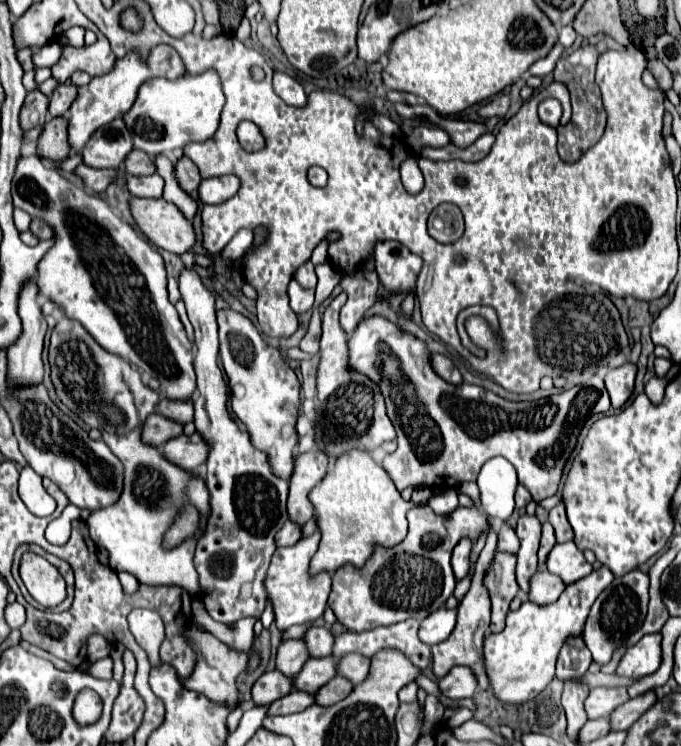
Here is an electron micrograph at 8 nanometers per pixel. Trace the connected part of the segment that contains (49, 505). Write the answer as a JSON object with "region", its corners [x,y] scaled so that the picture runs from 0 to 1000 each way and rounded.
{"region":[[[32,627],[29,633],[29,668],[50,692],[73,692],[82,684],[82,670],[70,665],[62,651],[62,641],[47,627]]]}

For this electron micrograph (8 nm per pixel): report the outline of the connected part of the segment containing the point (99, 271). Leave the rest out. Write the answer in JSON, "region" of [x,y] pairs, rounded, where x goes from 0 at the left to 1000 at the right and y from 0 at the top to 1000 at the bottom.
{"region":[[[29,209],[23,220],[21,247],[18,247],[21,276],[32,279],[50,292],[68,295],[79,306],[82,327],[68,338],[56,354],[56,386],[59,394],[70,397],[82,410],[91,410],[100,426],[115,429],[135,453],[159,472],[191,483],[206,499],[217,499],[232,507],[244,525],[244,534],[273,536],[285,531],[288,499],[282,493],[282,461],[273,453],[273,442],[261,426],[258,413],[247,402],[244,389],[244,362],[238,343],[209,322],[200,308],[173,292],[164,279],[141,260],[126,260],[126,255],[94,239],[79,225],[68,225],[65,214],[56,209]]]}

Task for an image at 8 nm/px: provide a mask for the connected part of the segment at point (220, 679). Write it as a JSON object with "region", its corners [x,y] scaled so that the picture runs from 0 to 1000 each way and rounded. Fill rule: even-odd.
{"region":[[[279,839],[273,845],[273,853],[276,853],[279,866],[291,877],[291,890],[288,890],[282,906],[273,912],[270,922],[285,925],[285,928],[302,933],[305,938],[314,938],[317,944],[326,944],[326,946],[332,946],[338,952],[344,952],[347,946],[352,946],[355,944],[355,930],[347,922],[347,909],[349,909],[349,903],[355,903],[361,898],[367,877],[364,874],[349,874],[349,871],[332,866],[329,861],[323,861],[320,855],[314,855],[308,847],[291,845],[285,839]]]}

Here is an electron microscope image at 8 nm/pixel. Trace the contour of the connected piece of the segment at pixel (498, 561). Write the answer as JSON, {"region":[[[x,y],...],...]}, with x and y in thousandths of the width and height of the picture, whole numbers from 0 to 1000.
{"region":[[[728,737],[728,745],[711,772],[711,786],[714,786],[714,791],[720,796],[720,807],[722,807],[720,847],[734,847],[740,842],[746,810],[761,796],[755,761],[758,761],[758,743]]]}

